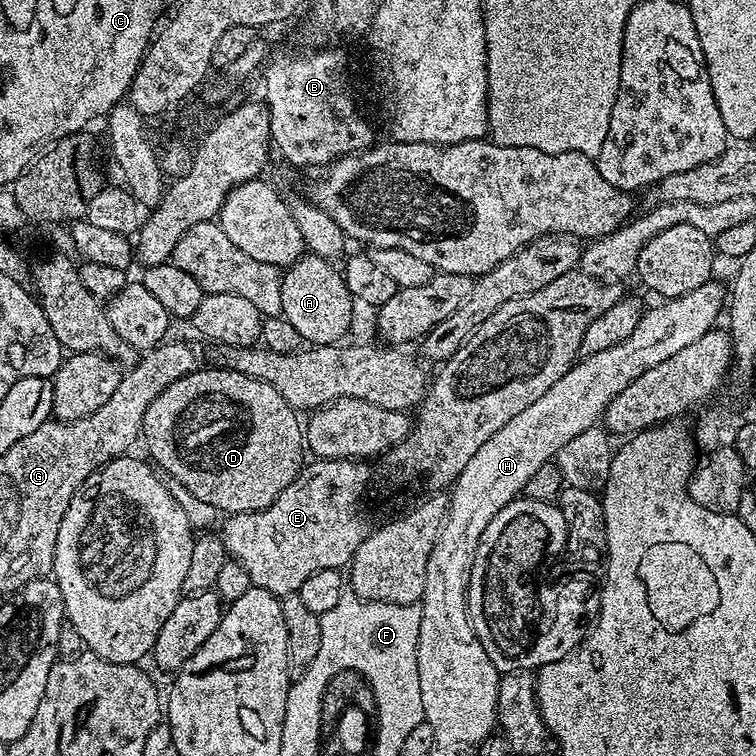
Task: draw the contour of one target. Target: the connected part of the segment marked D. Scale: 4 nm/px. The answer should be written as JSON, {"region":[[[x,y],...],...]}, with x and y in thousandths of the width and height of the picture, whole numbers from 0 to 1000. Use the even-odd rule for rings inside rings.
{"region":[[[265,484],[246,495],[246,500],[225,505],[193,542],[188,587],[201,602],[200,612],[218,631],[246,643],[253,653],[278,665],[291,680],[340,677],[357,669],[389,638],[405,612],[402,567],[392,541],[381,536],[357,505],[331,500],[308,487]]]}

